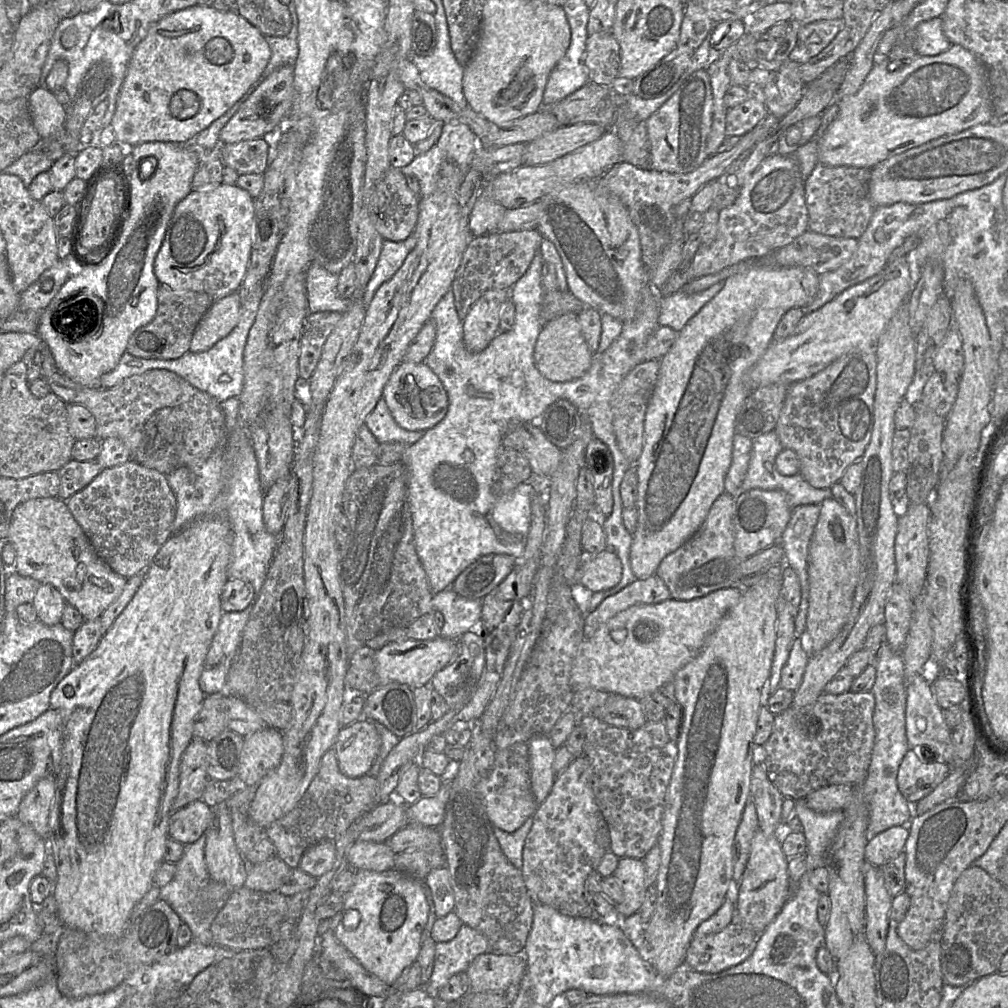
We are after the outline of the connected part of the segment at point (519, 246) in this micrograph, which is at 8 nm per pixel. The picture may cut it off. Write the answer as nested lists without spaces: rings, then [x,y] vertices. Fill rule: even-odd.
[[[536,229],[491,232],[471,237],[455,273],[451,290],[458,317],[464,321],[470,307],[488,290],[511,289],[526,273],[540,249],[542,235]]]

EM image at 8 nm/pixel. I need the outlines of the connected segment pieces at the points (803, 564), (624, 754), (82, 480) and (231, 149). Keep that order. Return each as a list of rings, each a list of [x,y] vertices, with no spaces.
[[[820,504],[794,507],[789,523],[779,541],[785,551],[786,565],[793,568],[800,581],[801,601],[795,615],[797,636],[806,631],[809,608],[808,555],[820,510]]]
[[[592,688],[575,691],[569,709],[575,716],[575,724],[581,725],[585,731],[582,753],[589,759],[592,766],[592,789],[608,827],[609,851],[618,858],[643,859],[658,843],[662,830],[665,795],[678,755],[678,748],[676,743],[669,738],[663,722],[647,721],[638,729],[629,729],[615,727],[597,719],[593,711],[606,701],[608,695],[608,692]]]
[[[95,459],[90,461],[70,460],[59,471],[58,497],[64,501],[81,491],[95,479],[104,468]]]
[[[263,138],[220,144],[220,157],[224,166],[233,168],[239,175],[264,174],[267,169],[268,144]]]

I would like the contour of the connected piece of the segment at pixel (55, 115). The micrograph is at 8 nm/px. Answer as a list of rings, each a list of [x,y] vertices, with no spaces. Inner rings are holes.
[[[38,86],[29,96],[29,109],[40,138],[48,138],[64,124],[66,111],[45,86]]]

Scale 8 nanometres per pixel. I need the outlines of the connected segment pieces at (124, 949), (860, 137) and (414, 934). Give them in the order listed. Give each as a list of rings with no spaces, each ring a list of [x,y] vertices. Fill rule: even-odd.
[[[159,899],[129,921],[123,934],[118,937],[62,926],[54,958],[58,990],[68,998],[82,998],[112,990],[137,967],[156,962],[176,949],[181,923],[173,908]]]
[[[952,44],[947,51],[936,56],[922,56],[917,54],[909,64],[895,71],[889,71],[887,65],[887,56],[879,56],[879,62],[873,64],[860,89],[855,94],[843,98],[838,103],[839,112],[837,117],[828,126],[824,134],[817,140],[818,162],[828,166],[852,166],[872,169],[874,166],[891,156],[918,147],[933,139],[945,135],[956,134],[978,124],[988,123],[995,118],[995,113],[991,104],[991,92],[987,69],[977,56],[961,45]]]
[[[354,870],[354,885],[344,894],[341,919],[333,929],[337,941],[366,970],[392,988],[404,969],[416,961],[428,919],[423,881],[396,870]]]

